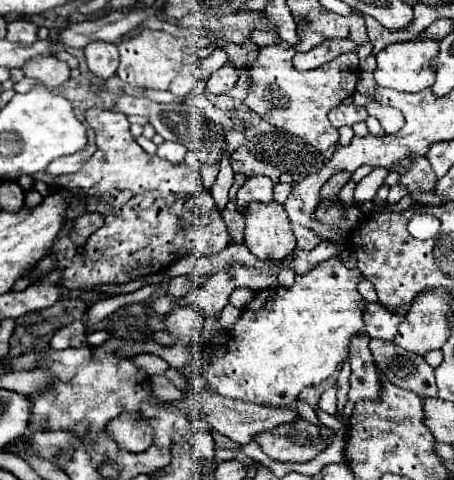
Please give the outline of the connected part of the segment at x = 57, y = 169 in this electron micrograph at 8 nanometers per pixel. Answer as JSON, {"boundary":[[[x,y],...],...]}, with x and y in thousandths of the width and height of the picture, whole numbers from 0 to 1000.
{"boundary":[[[196,302],[196,310],[183,310],[170,319],[161,319],[161,323],[134,327],[134,331],[121,331],[108,348],[99,348],[95,360],[108,365],[108,369],[130,369],[139,360],[165,360],[205,323],[205,315],[209,315],[209,306]]]}

